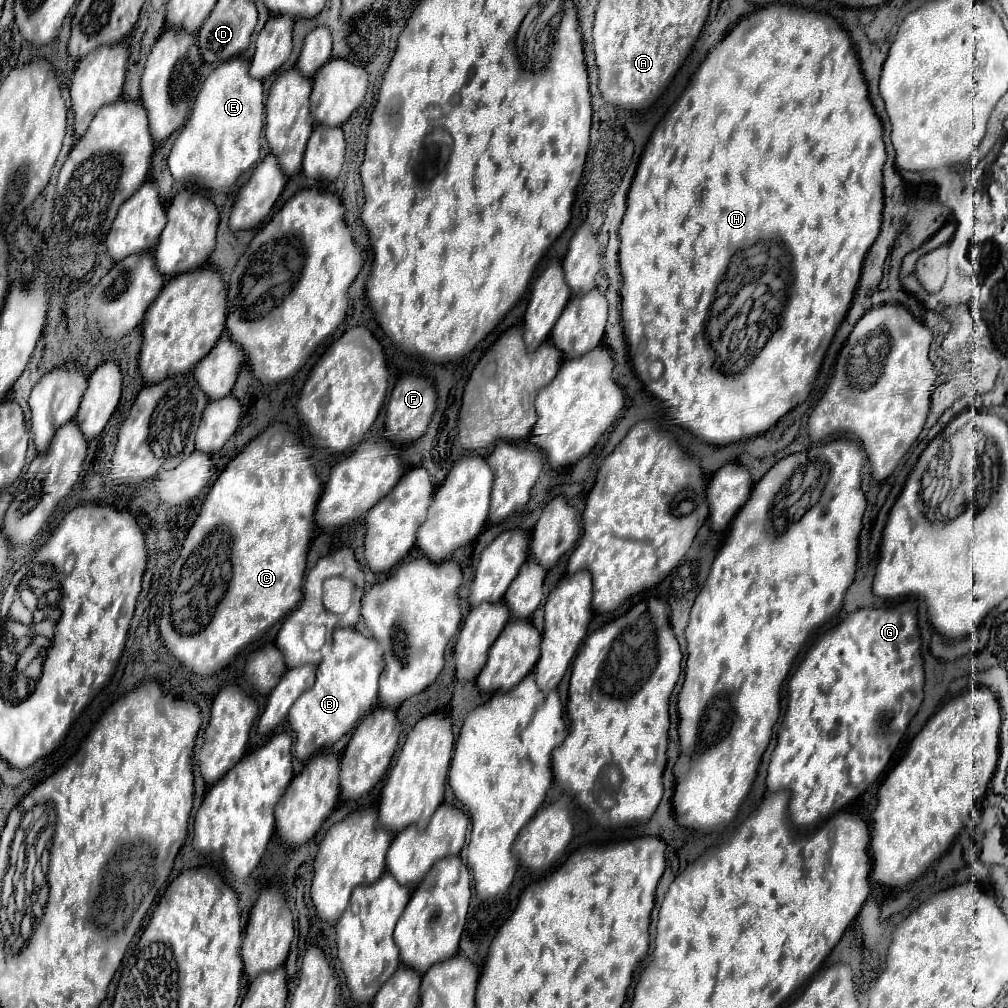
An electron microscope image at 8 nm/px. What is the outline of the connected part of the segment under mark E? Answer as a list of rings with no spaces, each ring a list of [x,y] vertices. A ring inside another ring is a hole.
[[[233,57],[225,63],[221,63],[203,83],[191,115],[187,119],[187,123],[183,125],[183,129],[179,131],[173,149],[169,153],[167,165],[169,171],[173,175],[175,181],[191,181],[191,183],[199,183],[199,185],[207,185],[207,189],[213,191],[229,191],[237,177],[241,173],[245,173],[247,169],[251,169],[257,159],[259,159],[259,141],[261,141],[261,131],[263,131],[263,113],[265,113],[265,105],[263,105],[263,87],[259,79],[253,79],[249,75],[249,61],[247,59],[239,59]]]

